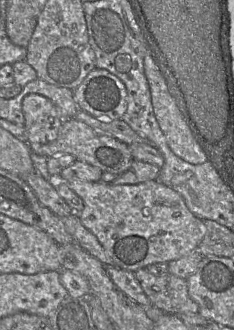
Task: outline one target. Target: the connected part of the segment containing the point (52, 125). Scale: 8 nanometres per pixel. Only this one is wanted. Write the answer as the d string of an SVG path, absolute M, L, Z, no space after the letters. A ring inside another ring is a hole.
M34 93L27 95L23 100L23 112L29 145L49 143L58 137L64 119L47 97Z

